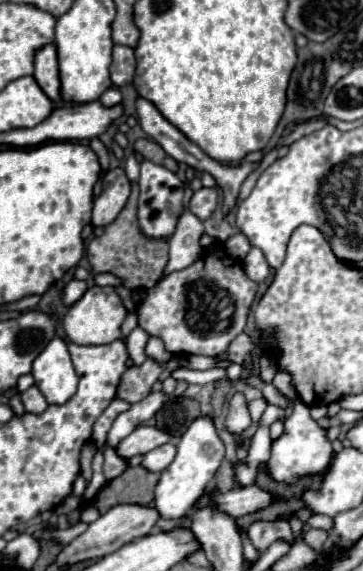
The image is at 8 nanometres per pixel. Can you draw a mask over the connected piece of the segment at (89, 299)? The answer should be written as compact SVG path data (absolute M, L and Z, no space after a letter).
M91 286L65 314L63 328L71 342L75 344L109 344L113 340L121 338L121 324L127 316L127 310L121 304L121 298L117 296L113 286Z

